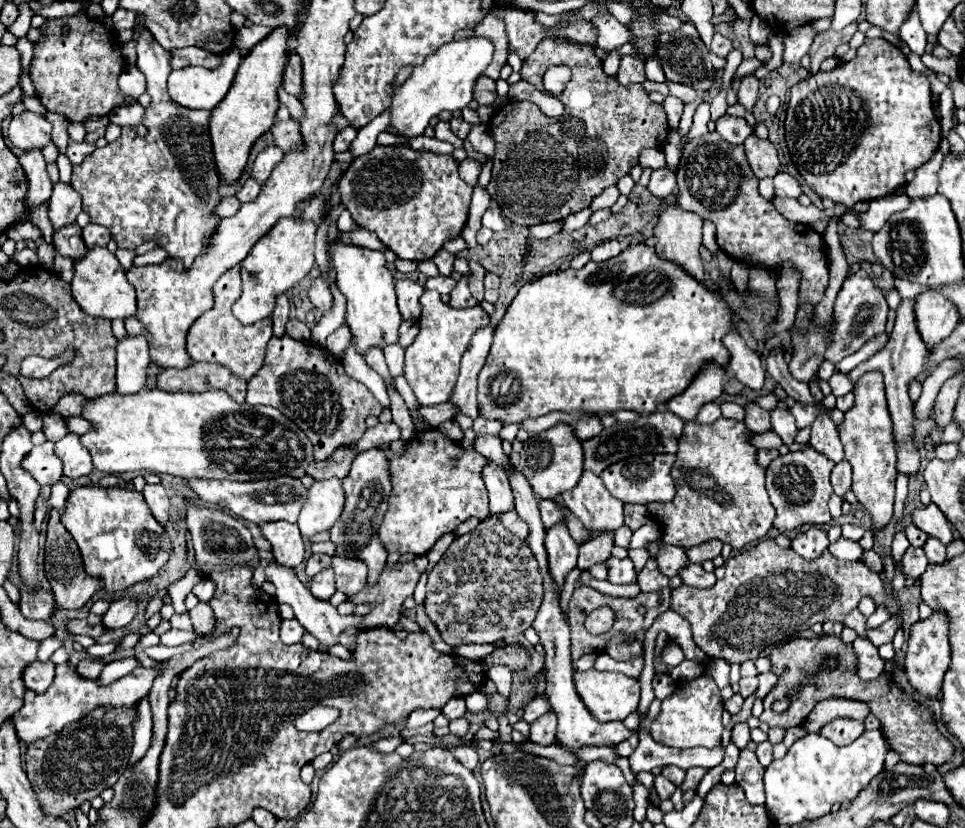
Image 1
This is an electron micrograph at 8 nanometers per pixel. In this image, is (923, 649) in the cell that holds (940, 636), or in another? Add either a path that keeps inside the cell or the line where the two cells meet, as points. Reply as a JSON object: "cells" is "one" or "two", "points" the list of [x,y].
{"cells":"one","points":[[928,653]]}

